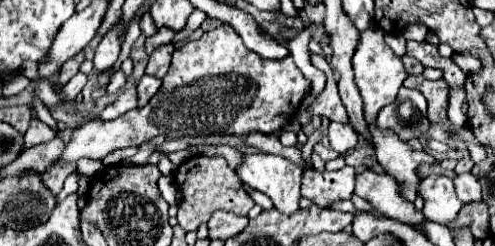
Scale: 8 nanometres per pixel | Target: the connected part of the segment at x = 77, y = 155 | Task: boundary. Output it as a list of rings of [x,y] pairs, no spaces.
[[[225,23],[213,31],[203,33],[199,39],[187,41],[183,47],[175,49],[171,67],[167,75],[163,77],[163,87],[151,97],[151,101],[145,107],[131,109],[125,115],[117,117],[115,121],[93,119],[77,127],[59,161],[71,163],[83,157],[103,159],[115,149],[125,149],[133,145],[137,147],[143,141],[149,141],[151,137],[157,137],[157,135],[181,139],[187,135],[201,137],[201,135],[215,135],[215,133],[221,133],[221,135],[249,135],[253,131],[265,133],[265,135],[277,133],[283,129],[283,125],[291,123],[291,117],[297,113],[309,85],[311,83],[297,69],[291,55],[283,59],[263,59],[255,51],[247,49],[243,45],[243,39],[235,33],[235,29],[229,23]]]

